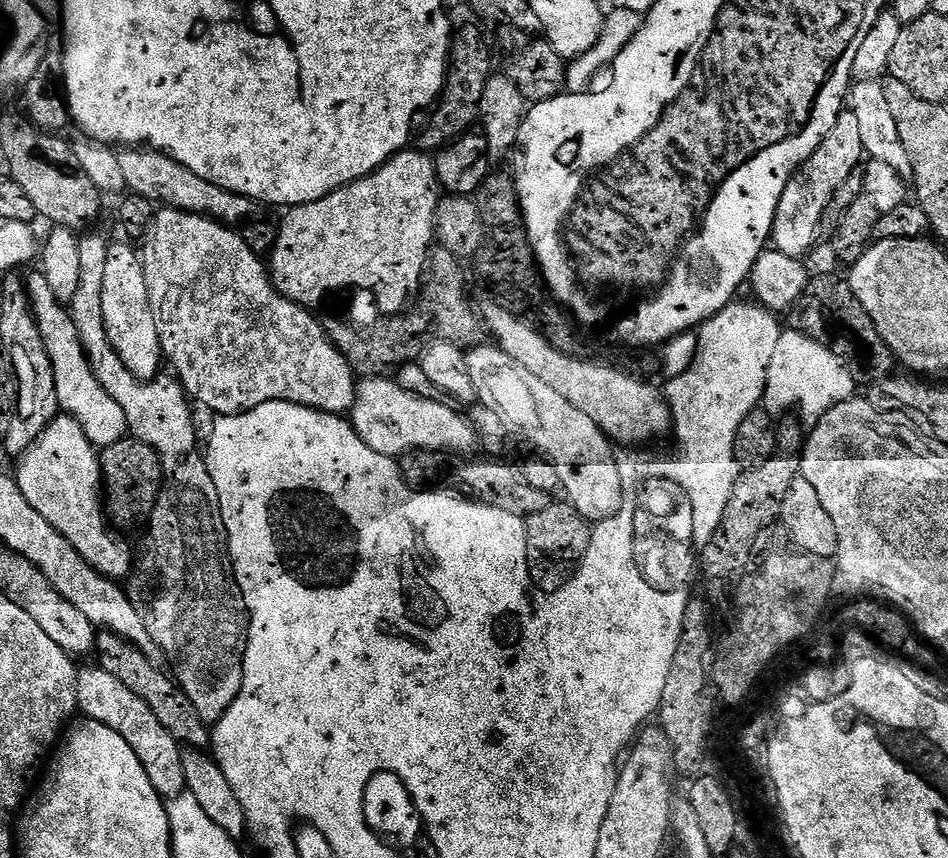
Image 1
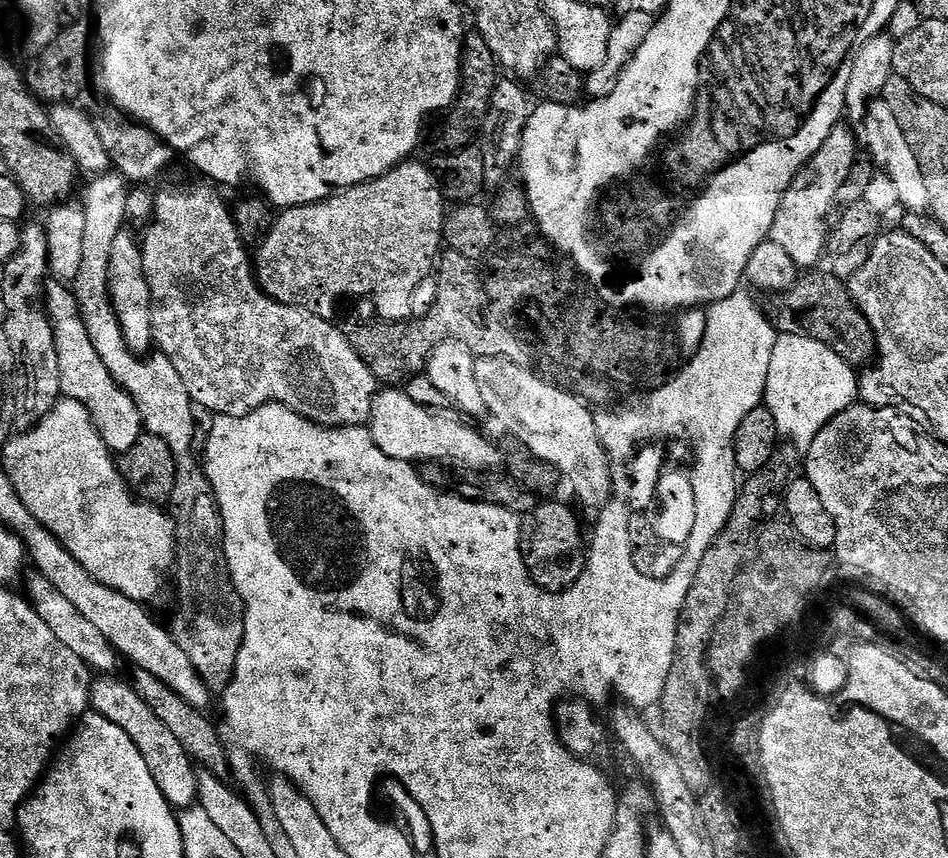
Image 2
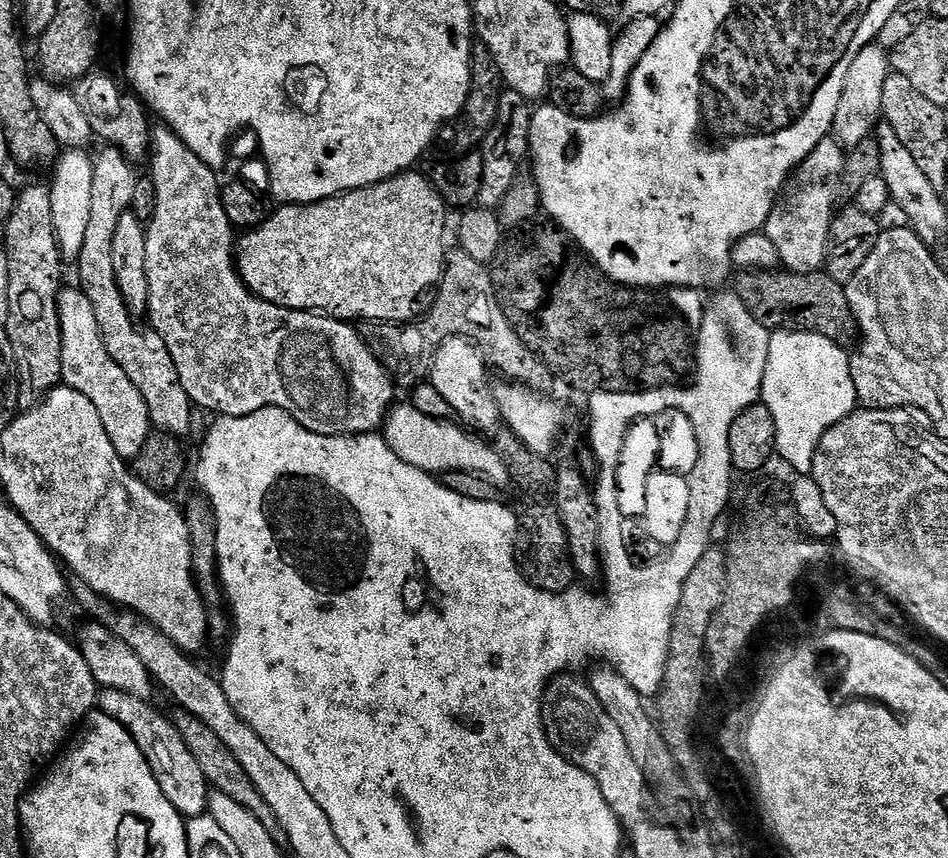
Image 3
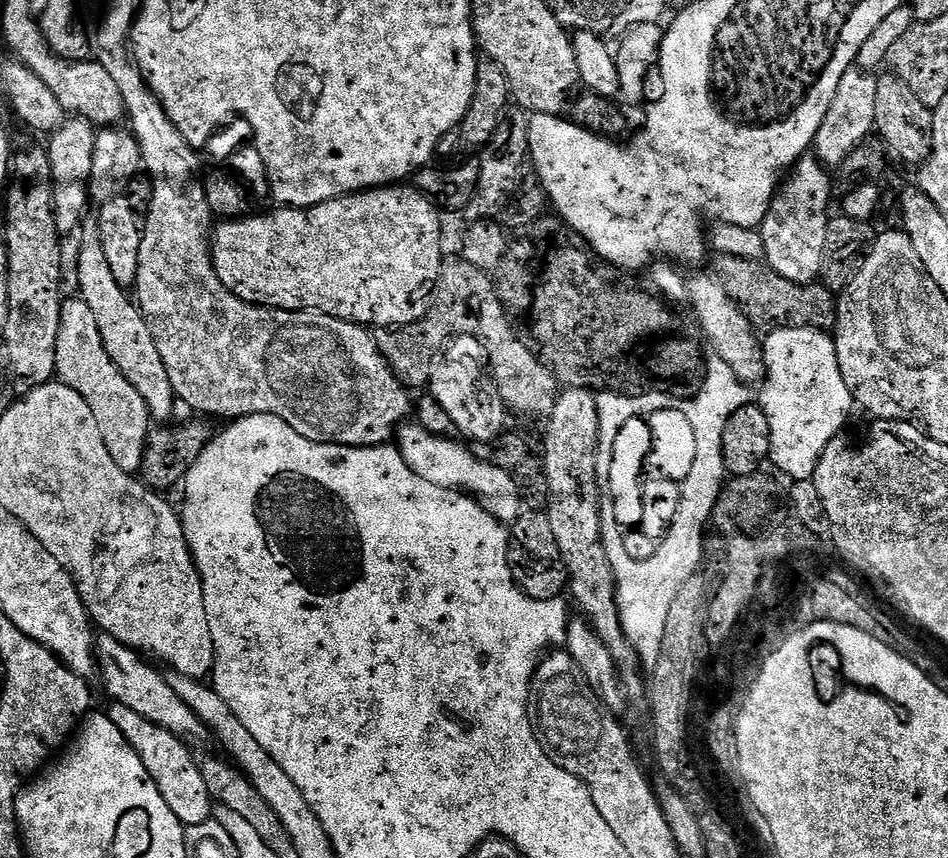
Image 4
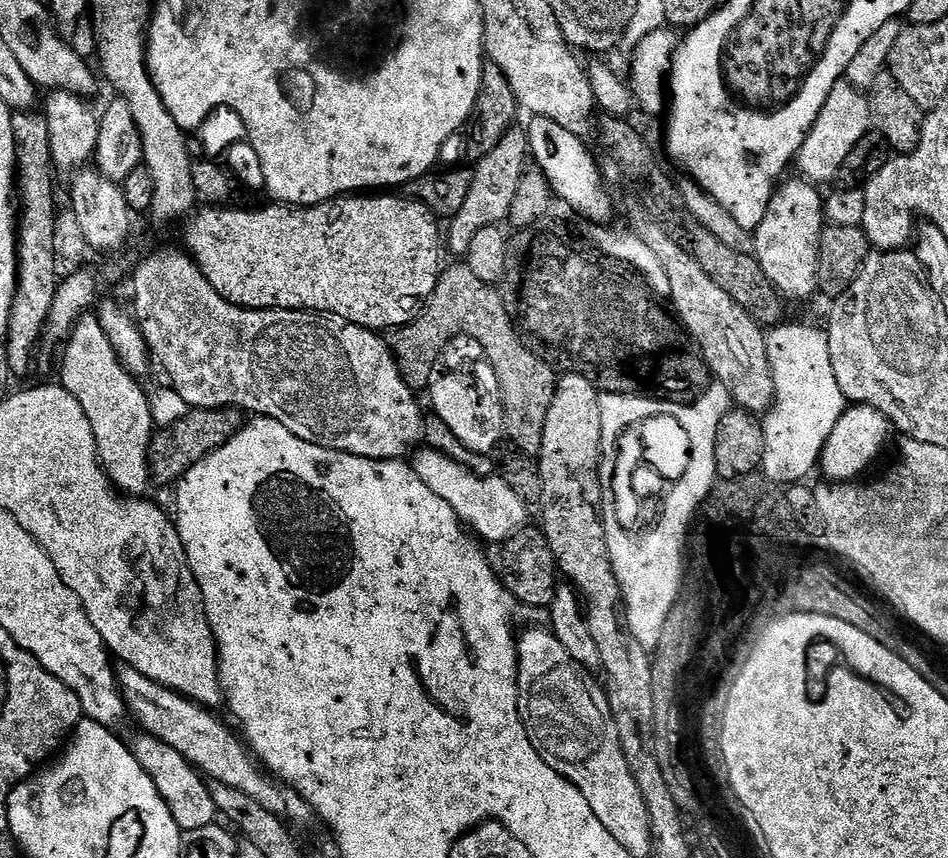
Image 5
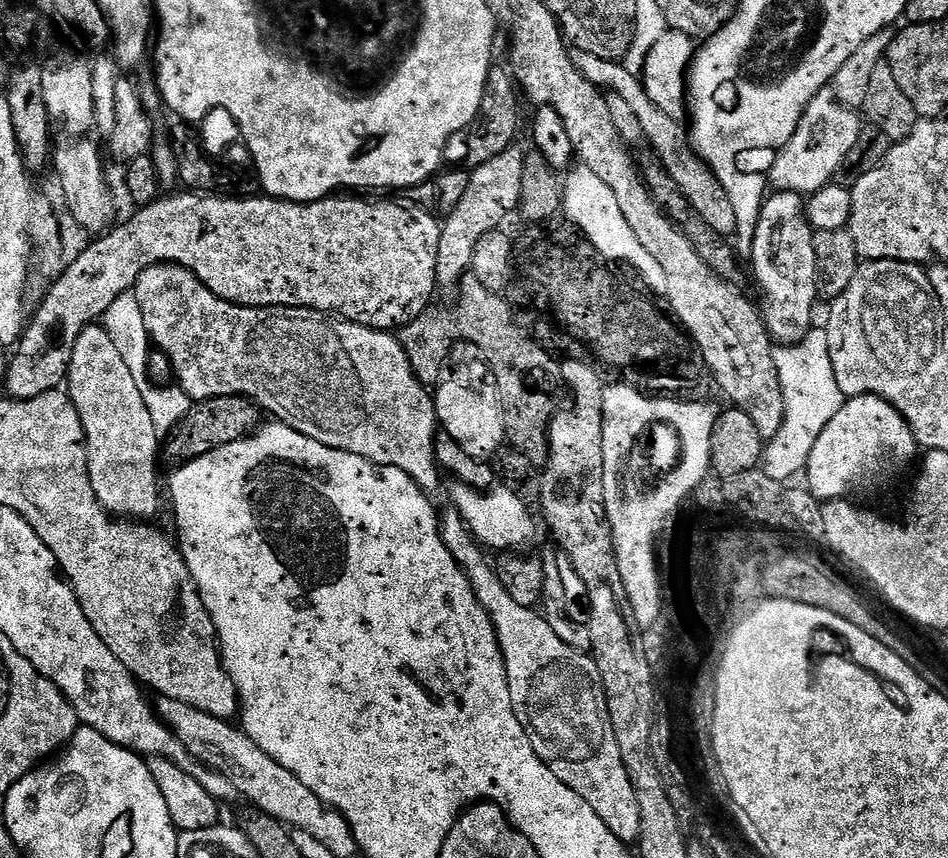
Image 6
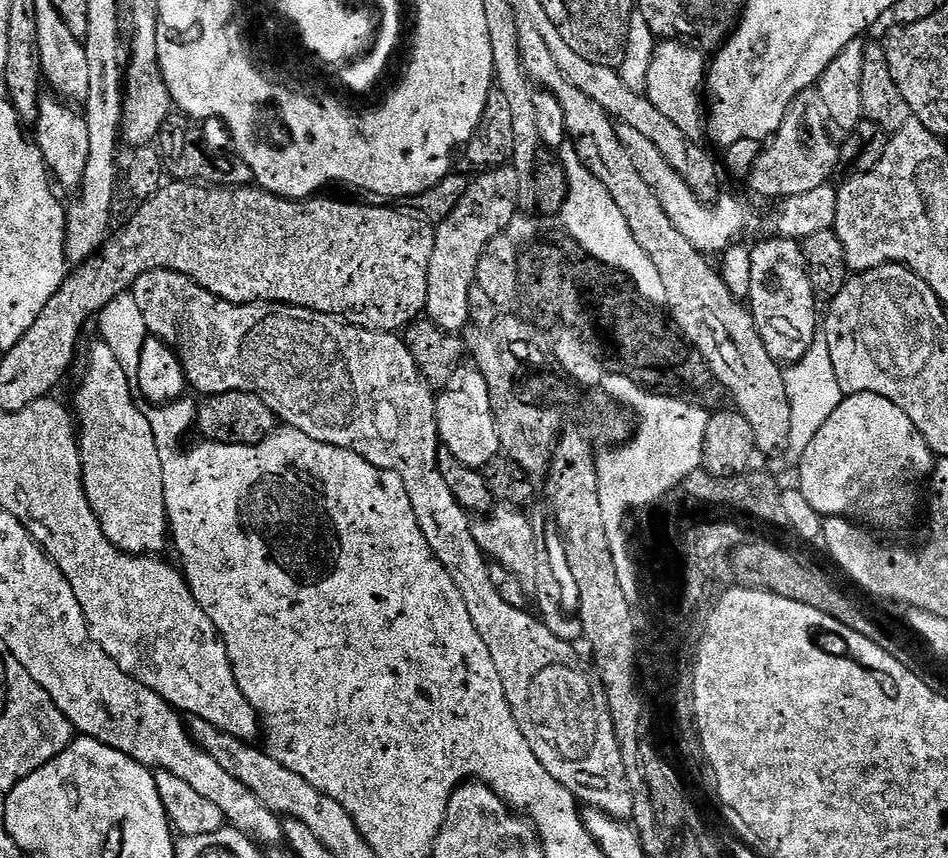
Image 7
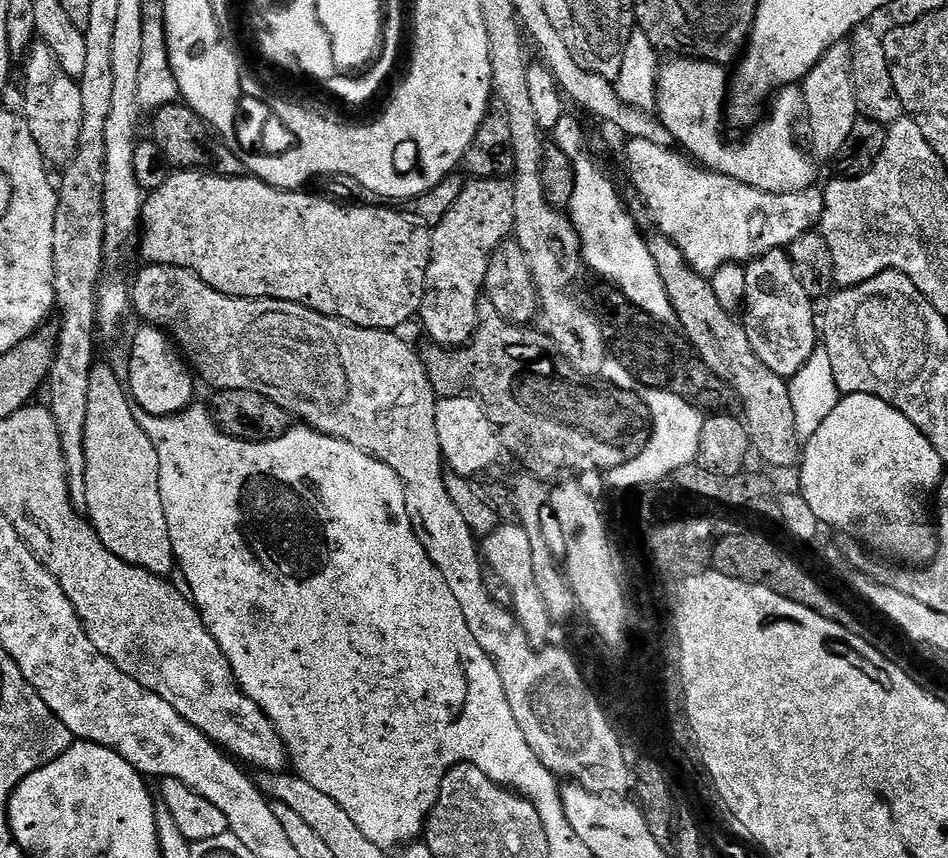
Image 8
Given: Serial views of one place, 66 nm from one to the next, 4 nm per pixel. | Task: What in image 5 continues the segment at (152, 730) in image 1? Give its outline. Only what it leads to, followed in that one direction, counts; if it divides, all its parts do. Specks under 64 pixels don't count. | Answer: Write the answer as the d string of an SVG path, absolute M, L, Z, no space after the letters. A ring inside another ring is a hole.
M139 735L130 740L134 758L138 758L138 766L142 766L146 774L150 774L150 782L158 786L158 794L162 794L162 802L166 802L166 810L170 810L181 833L191 834L194 830L202 830L202 826L217 823L218 813L214 798L210 798L209 781L189 760L178 754L174 746L166 746L166 742L162 742L157 736Z

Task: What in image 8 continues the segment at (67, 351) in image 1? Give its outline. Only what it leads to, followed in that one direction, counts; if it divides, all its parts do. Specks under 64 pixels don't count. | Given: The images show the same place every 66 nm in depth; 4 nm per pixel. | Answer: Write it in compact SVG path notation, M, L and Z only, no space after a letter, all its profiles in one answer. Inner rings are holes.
M97 362L92 366L90 374L90 398L86 402L86 438L84 439L84 453L86 454L86 470L84 471L84 485L86 486L86 519L92 525L92 529L102 538L102 546L110 550L122 562L126 562L135 568L146 570L155 576L165 578L171 577L171 572L177 567L176 555L172 553L172 543L170 542L170 526L166 526L166 510L162 510L162 490L158 482L158 450L154 450L154 442L146 438L146 430L142 430L140 418L133 401L130 399L130 393L126 387L125 381L108 364Z

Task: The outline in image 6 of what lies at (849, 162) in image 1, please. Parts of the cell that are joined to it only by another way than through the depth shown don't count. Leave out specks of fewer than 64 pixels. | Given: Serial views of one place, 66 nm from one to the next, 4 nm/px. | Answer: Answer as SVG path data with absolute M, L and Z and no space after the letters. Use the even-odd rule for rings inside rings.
M773 191L767 197L760 211L758 226L754 233L753 256L750 261L752 272L756 275L756 284L764 291L762 315L764 325L777 345L797 344L806 338L814 327L812 311L818 303L816 285L816 258L814 250L815 231L808 223L806 200L799 192Z

